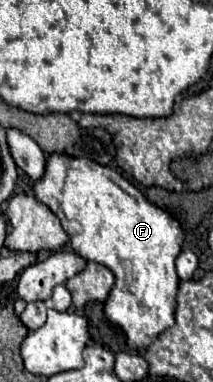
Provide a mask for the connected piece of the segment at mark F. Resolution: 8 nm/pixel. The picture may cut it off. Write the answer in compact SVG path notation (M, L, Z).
M50 155L44 179L34 183L32 189L36 199L46 203L60 219L74 253L114 273L116 281L104 303L104 315L124 331L128 345L144 355L148 345L164 329L174 325L180 285L174 261L184 243L178 221L164 209L152 205L116 169L88 159Z

